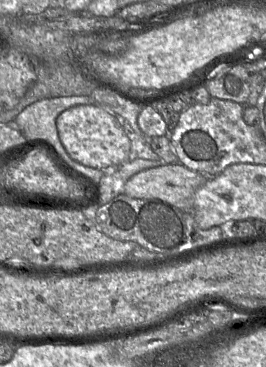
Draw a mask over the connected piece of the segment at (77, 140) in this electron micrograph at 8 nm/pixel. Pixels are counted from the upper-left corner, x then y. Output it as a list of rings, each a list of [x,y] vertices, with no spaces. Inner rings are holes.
[[[77,105],[56,119],[58,137],[68,155],[91,168],[117,168],[130,159],[131,141],[116,117],[96,105]]]

